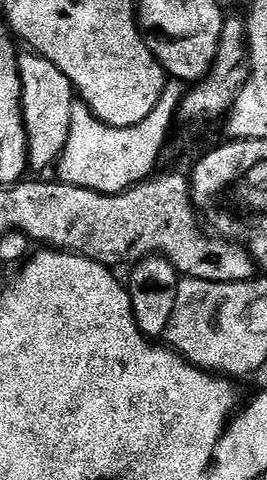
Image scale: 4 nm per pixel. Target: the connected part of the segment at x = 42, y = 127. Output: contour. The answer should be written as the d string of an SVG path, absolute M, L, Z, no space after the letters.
M23 51L19 55L18 65L22 83L22 118L26 127L26 158L29 167L53 169L68 142L72 106L76 103L74 87L63 72L37 52Z

